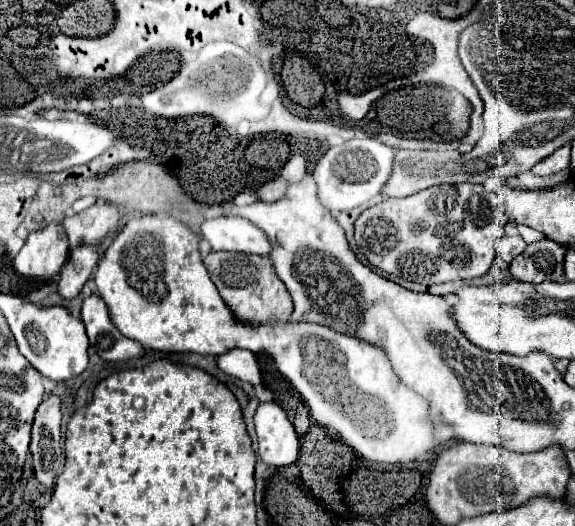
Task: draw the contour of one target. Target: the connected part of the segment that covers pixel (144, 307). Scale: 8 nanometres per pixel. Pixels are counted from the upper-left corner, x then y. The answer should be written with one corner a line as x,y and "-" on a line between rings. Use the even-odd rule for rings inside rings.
144,215
128,221
116,235
114,243
108,247
104,259
98,263
94,281
100,297
108,305
112,323
120,329
122,335
142,343
146,349
164,353
220,355
232,347
242,347
254,353
268,353
274,359
278,371
290,379
294,389
304,397
312,421
330,431
336,431
364,459
388,465
408,463
420,461
422,455
432,449
432,421
428,419
428,401
400,383
380,347
312,323
276,323
254,329
236,321
220,299
218,289
210,281
198,251
196,235
184,223
168,215
-
132,271
138,271
138,289
130,283
130,279
136,275

